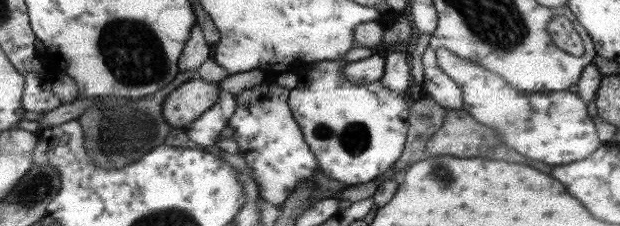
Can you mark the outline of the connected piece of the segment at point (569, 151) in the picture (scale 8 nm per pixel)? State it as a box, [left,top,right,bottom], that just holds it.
[437,47,603,166]

